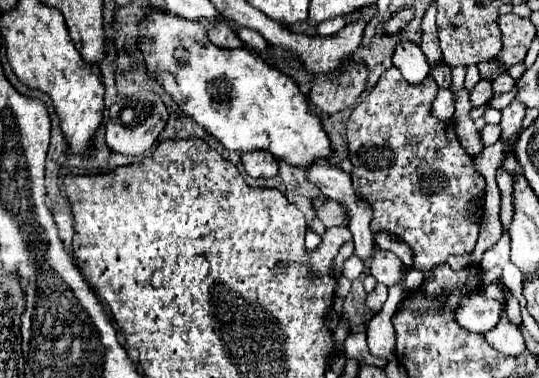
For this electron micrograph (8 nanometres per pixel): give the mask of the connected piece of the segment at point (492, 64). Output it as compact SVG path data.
M496 60L482 62L477 65L482 79L495 80L500 74L505 72L506 67Z

